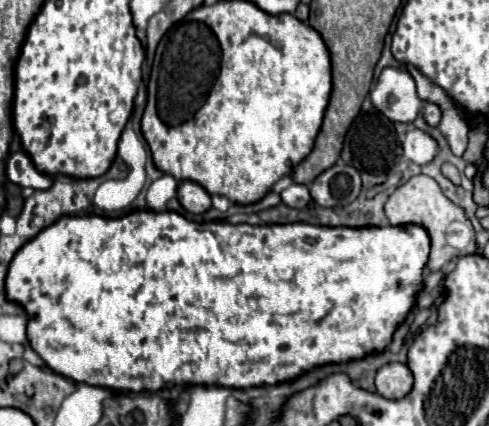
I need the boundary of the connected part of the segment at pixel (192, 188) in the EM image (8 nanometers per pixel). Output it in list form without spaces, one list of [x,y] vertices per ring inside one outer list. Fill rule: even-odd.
[[[184,180],[178,186],[178,200],[192,214],[204,214],[212,206],[210,204],[210,194],[202,186],[198,186],[190,180]]]

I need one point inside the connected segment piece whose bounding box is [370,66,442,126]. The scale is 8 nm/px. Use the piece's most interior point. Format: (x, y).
(394, 94)

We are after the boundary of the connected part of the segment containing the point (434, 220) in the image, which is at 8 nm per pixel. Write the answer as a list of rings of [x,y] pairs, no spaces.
[[[412,176],[406,184],[398,186],[392,196],[388,198],[386,206],[384,206],[384,212],[386,212],[386,218],[392,226],[406,226],[406,224],[418,224],[422,228],[426,228],[428,236],[430,236],[430,260],[426,264],[426,268],[430,272],[438,272],[442,270],[452,258],[456,256],[462,256],[464,250],[456,250],[452,248],[448,242],[446,242],[446,226],[454,220],[460,220],[460,218],[466,218],[464,216],[464,210],[456,204],[452,204],[440,190],[440,186],[430,178],[430,176]]]

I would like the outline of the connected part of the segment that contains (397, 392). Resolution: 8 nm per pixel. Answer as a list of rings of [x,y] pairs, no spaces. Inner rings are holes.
[[[386,364],[376,374],[376,390],[384,398],[404,398],[412,390],[412,372],[406,364]]]

